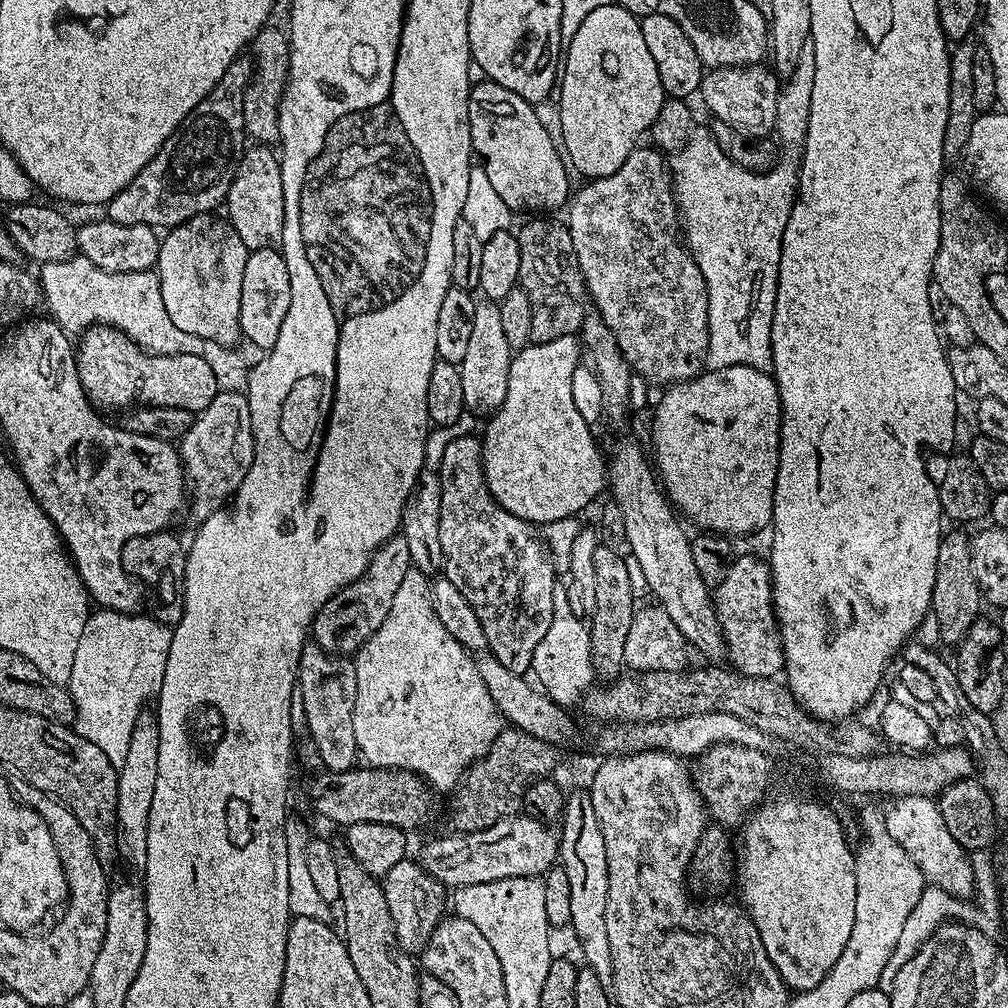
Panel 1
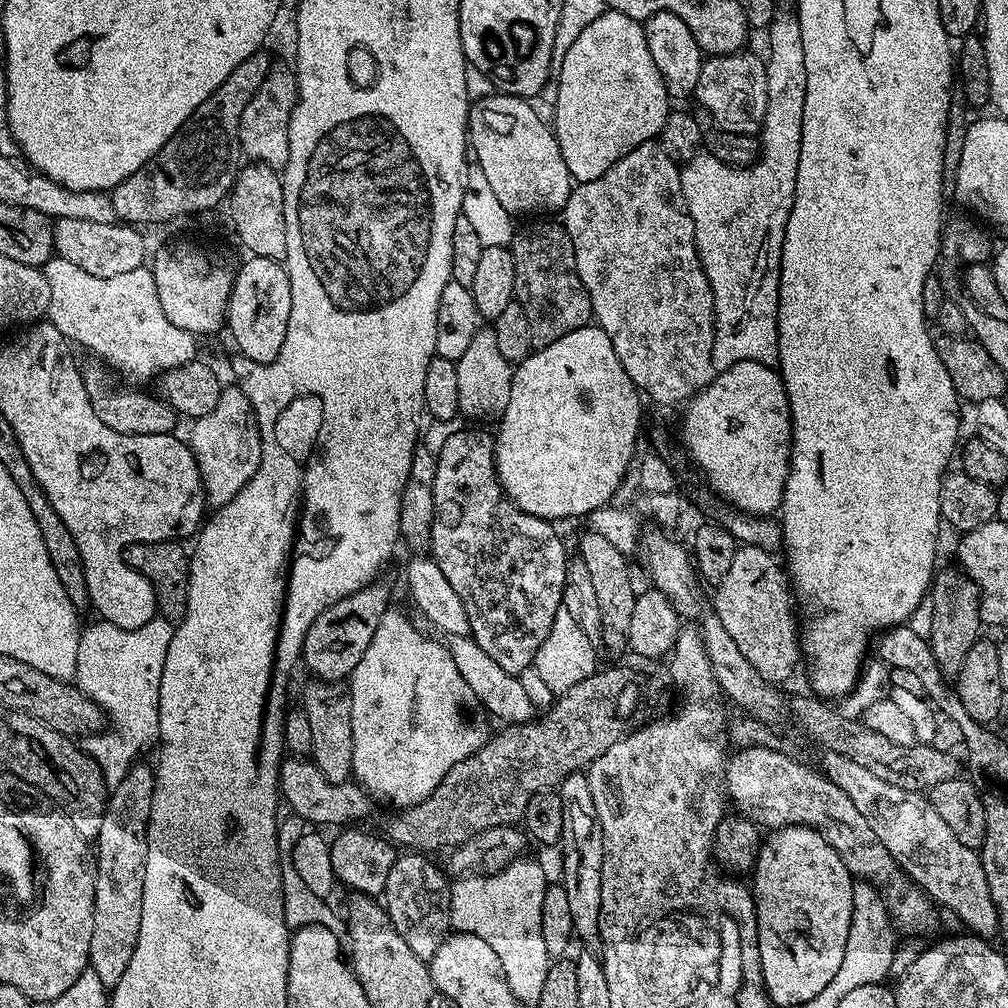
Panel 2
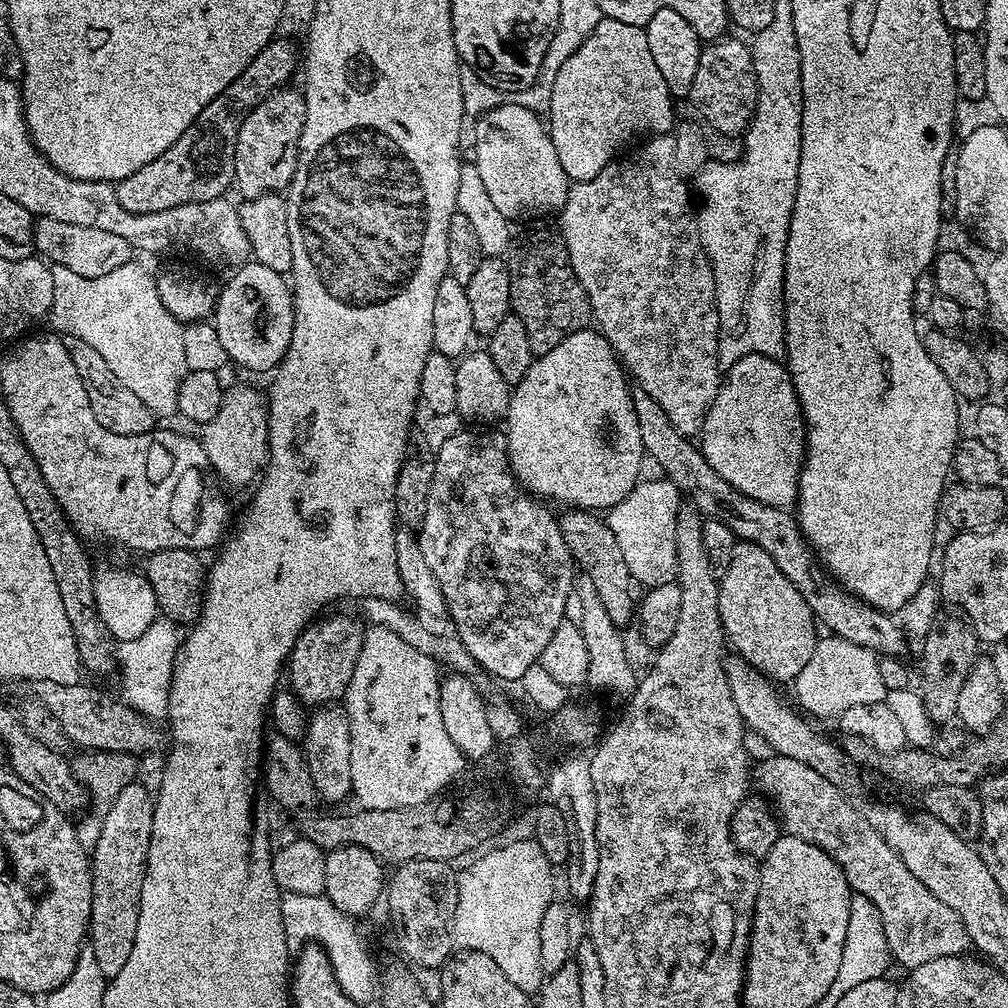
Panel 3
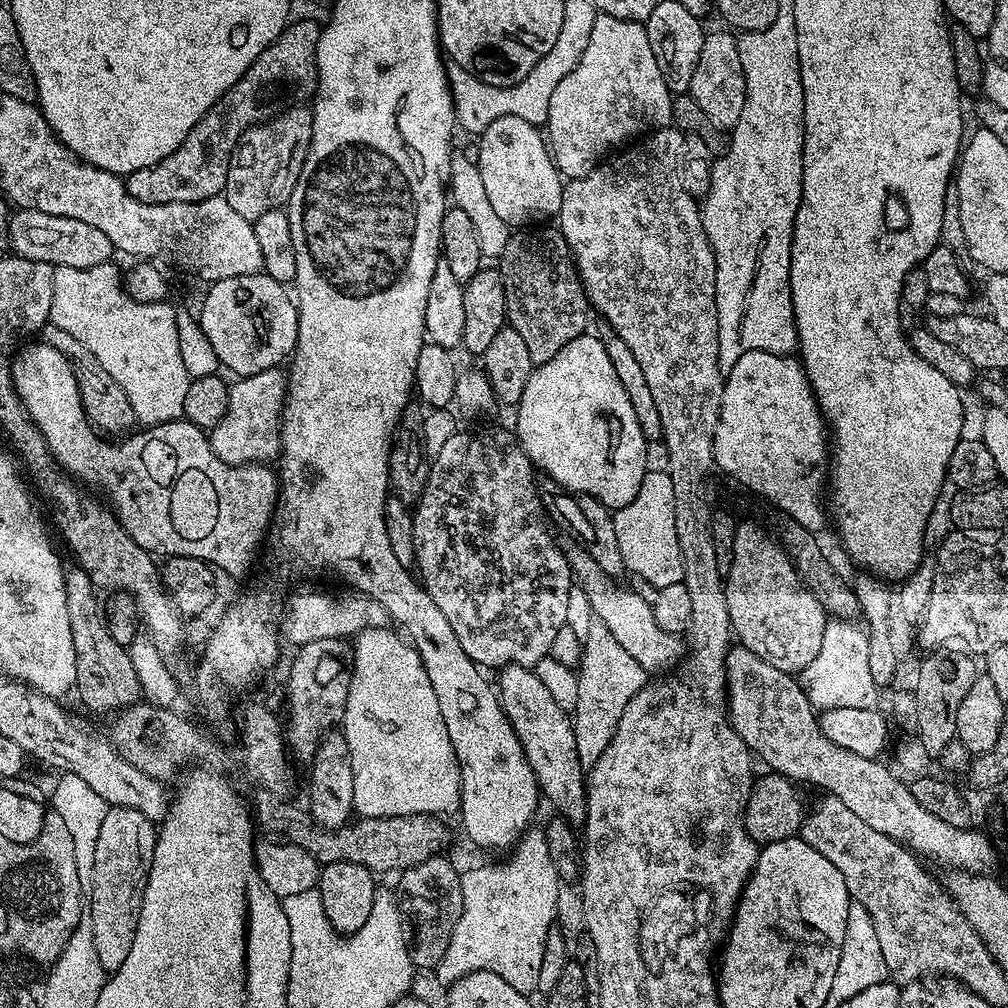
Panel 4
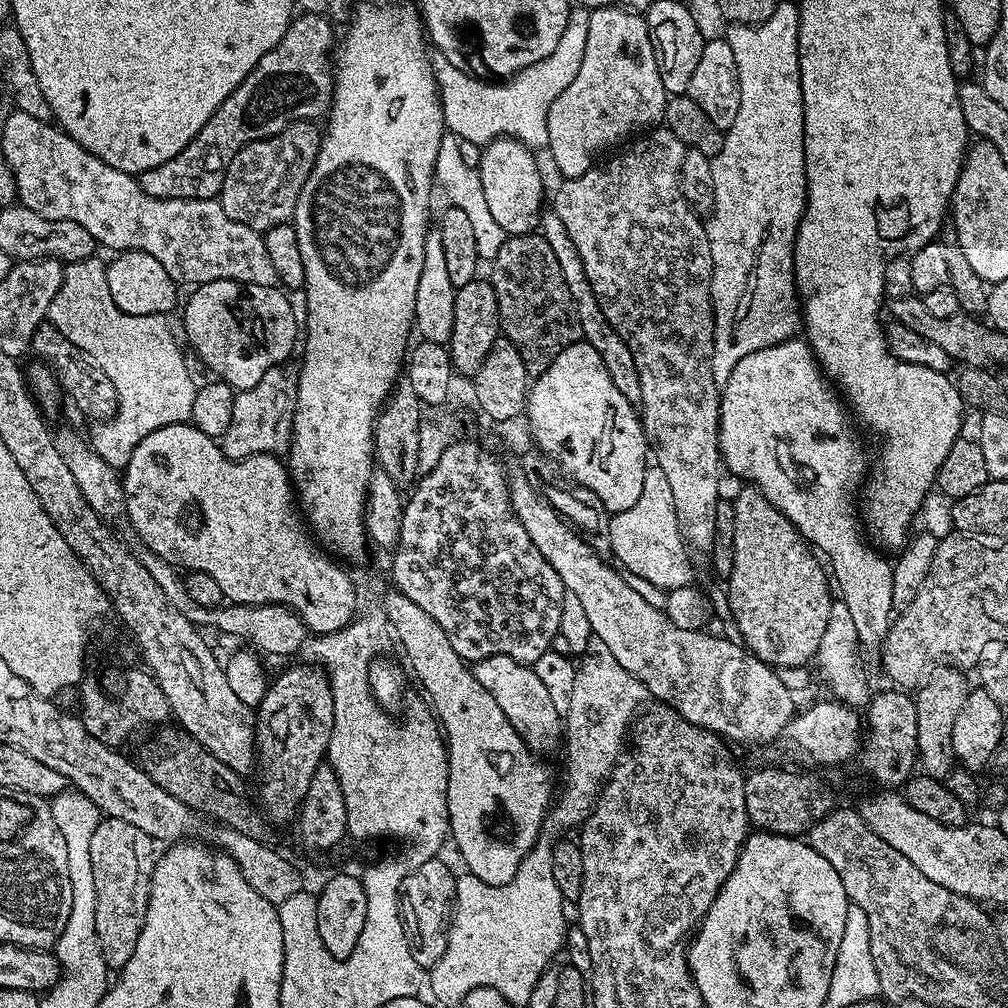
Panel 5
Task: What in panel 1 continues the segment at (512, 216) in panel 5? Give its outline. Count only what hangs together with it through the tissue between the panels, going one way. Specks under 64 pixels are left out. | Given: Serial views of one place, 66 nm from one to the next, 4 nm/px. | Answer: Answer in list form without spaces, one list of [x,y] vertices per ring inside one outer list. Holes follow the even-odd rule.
[[[490,79],[469,89],[468,117],[471,142],[494,190],[513,211],[552,210],[569,201],[572,185],[561,151],[536,114],[537,109],[518,94]]]

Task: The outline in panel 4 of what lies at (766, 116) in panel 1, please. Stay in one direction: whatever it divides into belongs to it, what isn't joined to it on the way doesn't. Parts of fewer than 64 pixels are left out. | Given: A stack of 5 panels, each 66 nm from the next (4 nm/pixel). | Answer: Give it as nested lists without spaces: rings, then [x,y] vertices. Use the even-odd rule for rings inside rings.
[[[709,31],[705,35],[702,54],[698,54],[698,66],[694,66],[694,78],[690,78],[688,92],[694,102],[698,102],[700,112],[706,114],[709,124],[721,130],[731,130],[738,118],[742,118],[742,106],[746,102],[746,78],[742,58],[738,58],[738,39],[731,31],[723,31]]]

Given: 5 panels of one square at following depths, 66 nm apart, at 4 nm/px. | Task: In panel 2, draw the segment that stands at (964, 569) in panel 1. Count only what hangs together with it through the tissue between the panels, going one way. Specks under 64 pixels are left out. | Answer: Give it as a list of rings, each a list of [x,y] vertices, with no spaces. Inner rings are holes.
[[[941,567],[932,577],[930,599],[933,602],[934,619],[928,645],[934,650],[934,658],[944,671],[945,677],[955,677],[960,671],[962,662],[966,662],[966,654],[970,654],[970,646],[981,639],[982,621],[980,616],[980,592],[974,581],[965,575],[959,567]]]

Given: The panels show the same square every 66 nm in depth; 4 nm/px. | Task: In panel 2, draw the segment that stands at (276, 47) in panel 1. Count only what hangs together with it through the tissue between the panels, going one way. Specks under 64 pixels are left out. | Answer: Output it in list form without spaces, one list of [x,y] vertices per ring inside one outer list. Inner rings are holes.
[[[273,63],[268,70],[268,76],[258,86],[254,98],[246,102],[246,110],[242,110],[240,119],[240,152],[248,155],[252,162],[263,162],[272,168],[282,170],[288,165],[290,154],[290,118],[296,105],[296,74],[291,63]]]

